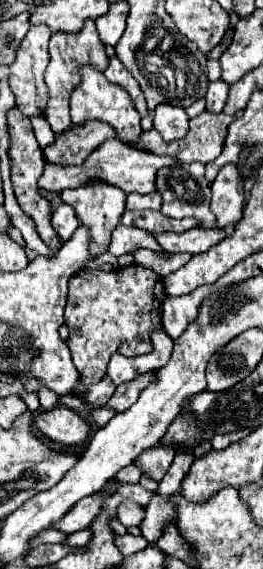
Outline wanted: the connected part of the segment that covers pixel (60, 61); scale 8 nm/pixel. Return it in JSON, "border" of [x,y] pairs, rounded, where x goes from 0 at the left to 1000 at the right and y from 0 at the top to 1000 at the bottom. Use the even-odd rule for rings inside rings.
{"border":[[[323,35],[316,49],[293,60],[202,56],[194,74],[186,74],[186,98],[194,98],[194,109],[186,109],[179,127],[171,127],[171,148],[179,148],[179,158],[186,158],[171,207],[194,218],[202,232],[240,232],[270,221],[262,165],[300,148],[300,116],[308,112],[354,112],[376,123],[399,123],[414,102],[399,95],[399,84],[392,84],[384,70],[376,70],[376,60],[369,60],[369,49],[361,49],[354,35]]]}

